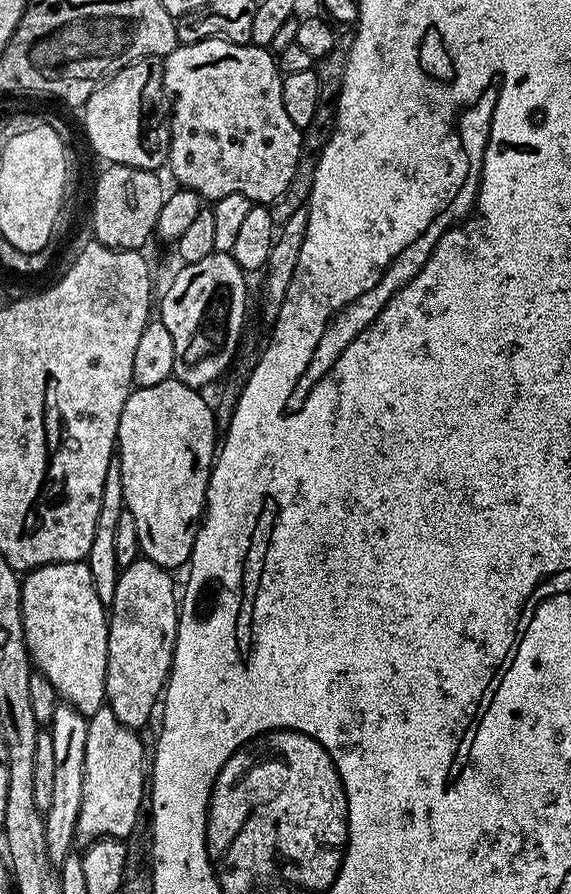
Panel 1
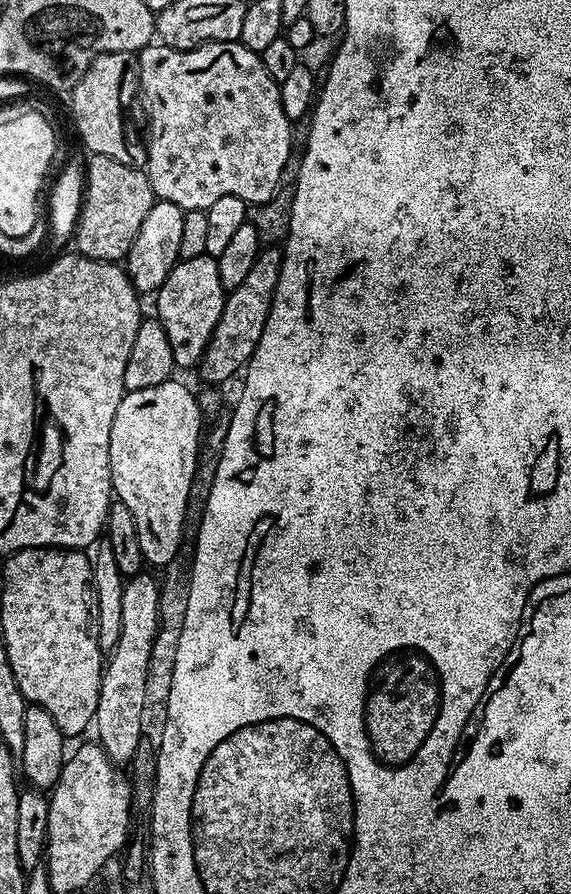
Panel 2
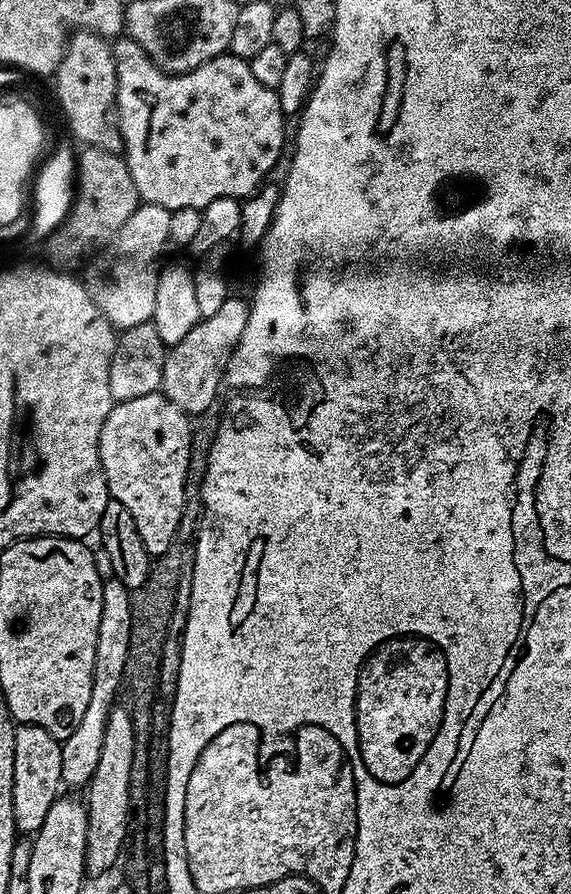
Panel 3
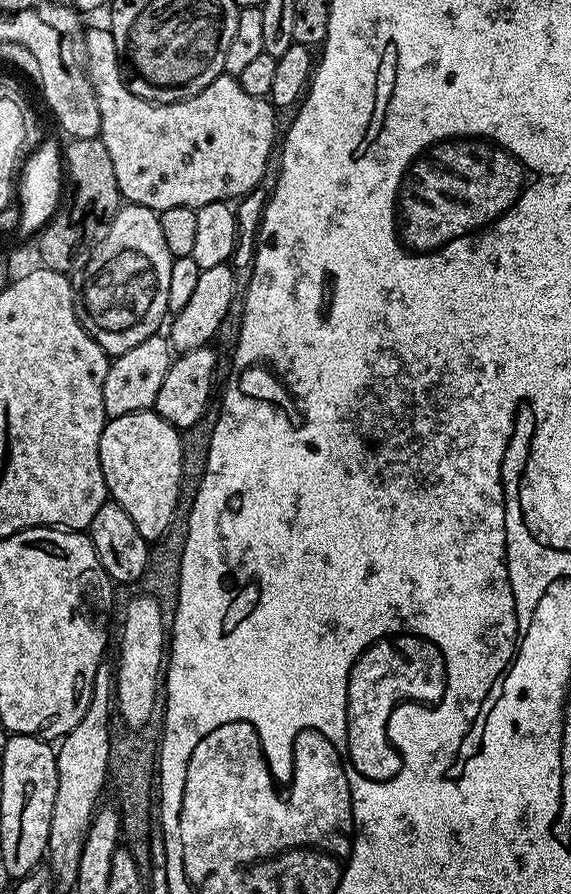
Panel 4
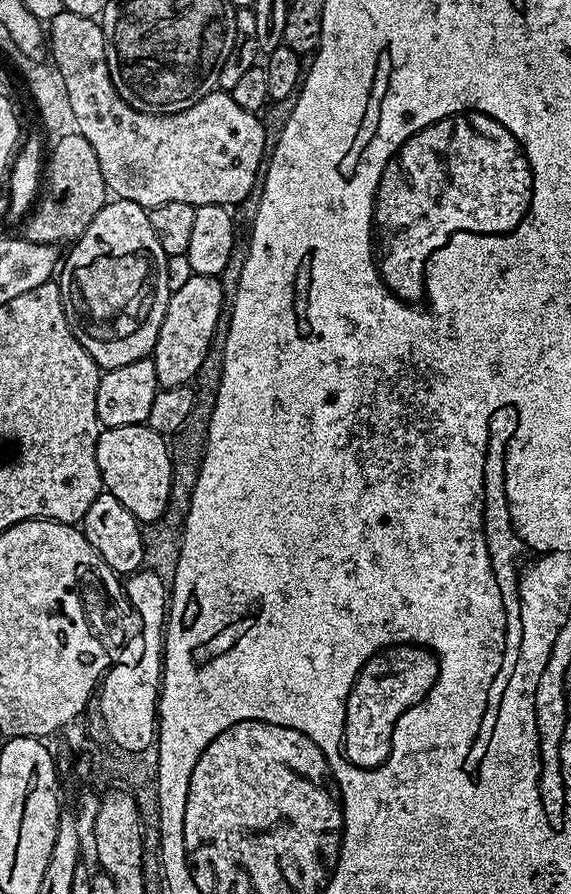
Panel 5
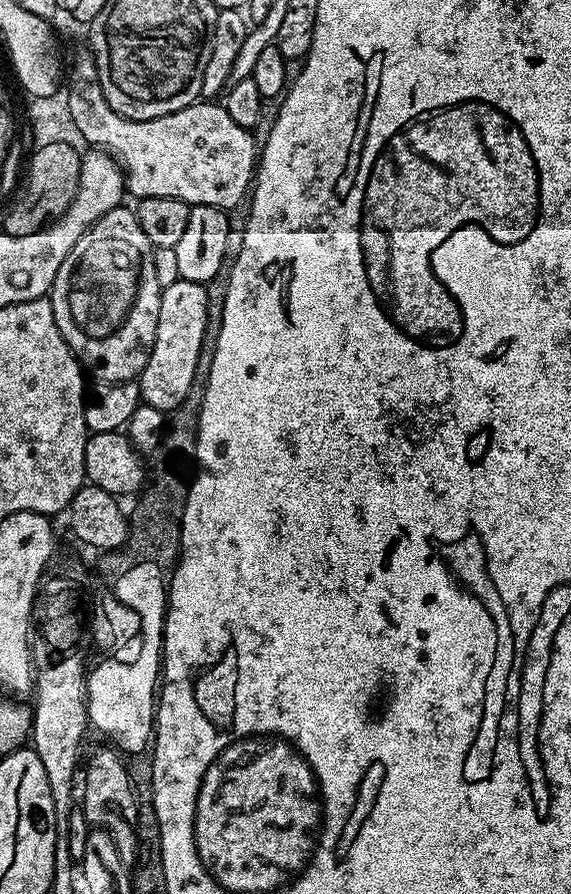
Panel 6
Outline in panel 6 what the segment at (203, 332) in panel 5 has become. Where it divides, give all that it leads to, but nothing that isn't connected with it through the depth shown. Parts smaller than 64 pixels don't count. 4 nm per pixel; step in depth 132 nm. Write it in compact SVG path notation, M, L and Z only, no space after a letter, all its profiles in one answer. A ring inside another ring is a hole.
M176 280L174 286L163 289L158 310L158 330L154 346L146 366L138 377L141 401L157 408L159 412L171 414L190 394L190 386L196 381L194 370L202 363L200 351L204 348L206 306L208 289L205 285L189 280Z

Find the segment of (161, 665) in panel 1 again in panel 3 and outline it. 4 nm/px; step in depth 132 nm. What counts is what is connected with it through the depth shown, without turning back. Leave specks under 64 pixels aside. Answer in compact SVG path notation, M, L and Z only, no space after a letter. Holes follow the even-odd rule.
M117 706L110 710L110 718L106 718L106 734L102 737L102 751L98 758L98 767L92 775L92 781L86 786L86 807L88 810L88 830L86 832L86 862L85 869L89 873L104 872L121 863L122 853L126 848L126 841L129 839L128 815L133 815L134 809L130 802L130 774L131 767L138 759L138 741L131 711L127 707Z

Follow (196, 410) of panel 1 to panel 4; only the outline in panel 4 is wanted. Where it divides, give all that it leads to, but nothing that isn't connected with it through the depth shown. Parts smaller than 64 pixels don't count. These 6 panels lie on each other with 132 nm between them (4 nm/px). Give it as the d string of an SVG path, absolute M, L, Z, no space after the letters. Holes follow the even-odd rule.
M154 410L111 417L102 430L100 465L109 497L115 504L122 506L126 514L130 514L130 522L138 526L138 534L142 534L142 538L149 542L159 540L172 524L176 503L180 501L180 482L184 478L183 445L181 433Z

